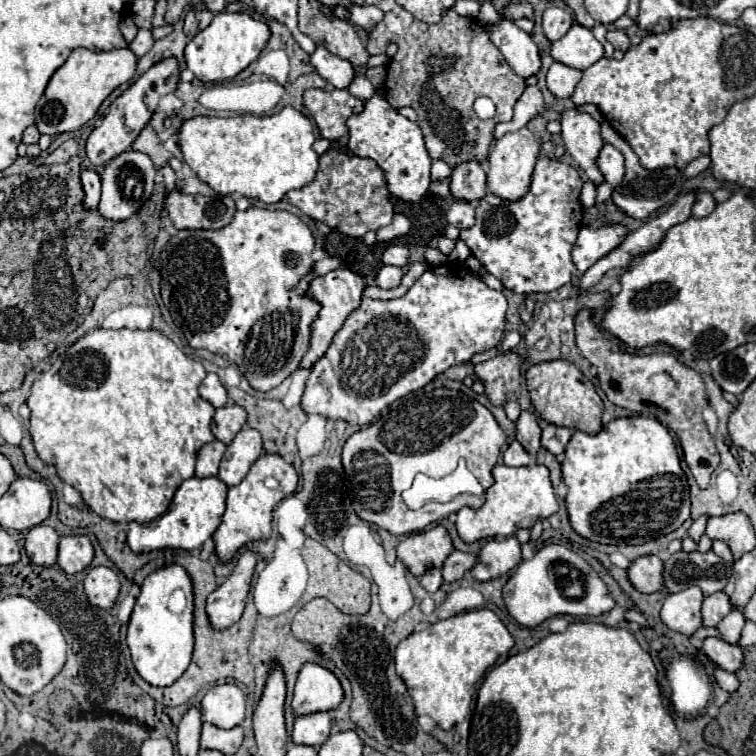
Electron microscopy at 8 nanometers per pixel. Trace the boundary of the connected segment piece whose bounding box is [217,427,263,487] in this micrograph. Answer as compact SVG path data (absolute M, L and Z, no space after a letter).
M243 427L237 437L233 439L231 445L227 445L227 451L221 459L219 465L219 479L227 485L239 485L251 465L263 455L263 445L261 445L261 435L259 431L251 427Z

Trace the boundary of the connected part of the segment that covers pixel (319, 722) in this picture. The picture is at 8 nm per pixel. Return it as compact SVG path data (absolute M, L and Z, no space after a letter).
M311 713L295 719L295 727L291 733L293 743L319 747L327 741L331 733L331 717L329 713Z

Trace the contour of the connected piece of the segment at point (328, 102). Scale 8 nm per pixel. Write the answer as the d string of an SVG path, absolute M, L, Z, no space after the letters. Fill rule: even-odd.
M307 89L303 95L303 105L315 119L319 135L329 141L345 137L345 121L363 109L363 101L353 97L347 89Z

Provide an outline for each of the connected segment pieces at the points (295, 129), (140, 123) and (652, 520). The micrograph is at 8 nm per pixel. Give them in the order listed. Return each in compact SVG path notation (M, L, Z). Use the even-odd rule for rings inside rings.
M283 107L275 115L237 117L191 117L179 127L179 147L183 161L221 195L237 195L277 203L287 191L299 189L315 179L319 155L311 149L315 141L311 121L293 107Z
M173 57L163 59L163 61L155 63L145 75L141 75L121 97L117 97L109 105L109 113L105 115L103 123L99 127L95 127L91 131L91 135L87 137L85 153L87 153L87 159L91 161L91 165L105 165L115 155L121 155L125 149L129 149L133 145L133 141L137 139L139 131L149 123L159 99L163 95L173 93L175 87L177 87L177 81L179 81L179 65L177 65L177 61ZM145 109L149 113L145 113Z
M623 417L615 419L597 435L576 430L567 443L565 459L561 463L563 481L567 485L567 513L569 523L581 537L607 545L641 545L661 535L675 531L689 519L689 485L679 465L675 443L669 431L653 417Z

